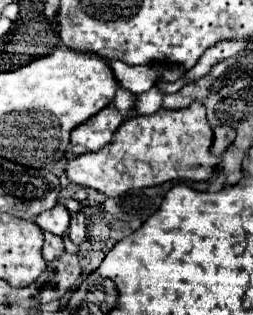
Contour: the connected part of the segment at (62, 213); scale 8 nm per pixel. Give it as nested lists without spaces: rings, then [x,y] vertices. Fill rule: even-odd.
[[[58,204],[56,208],[46,210],[46,212],[42,212],[40,216],[36,216],[34,222],[36,222],[44,232],[50,232],[50,234],[62,236],[62,234],[68,230],[70,214],[68,214],[68,210],[66,210],[62,204]]]

